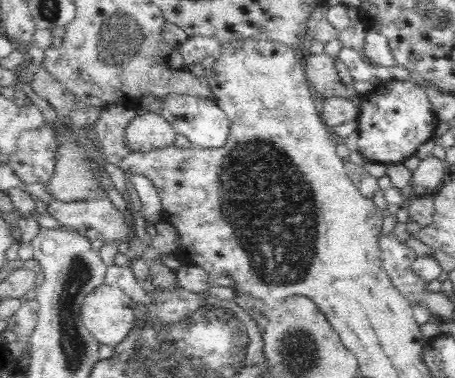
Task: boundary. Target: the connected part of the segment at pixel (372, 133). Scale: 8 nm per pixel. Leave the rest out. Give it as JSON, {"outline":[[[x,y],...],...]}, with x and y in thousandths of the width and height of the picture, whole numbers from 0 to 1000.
{"outline":[[[859,212],[837,220],[811,249],[793,251],[785,286],[789,341],[787,399],[807,426],[842,434],[886,431],[910,413],[934,376],[956,360],[960,310],[947,291],[947,267],[925,228],[899,212]]]}

